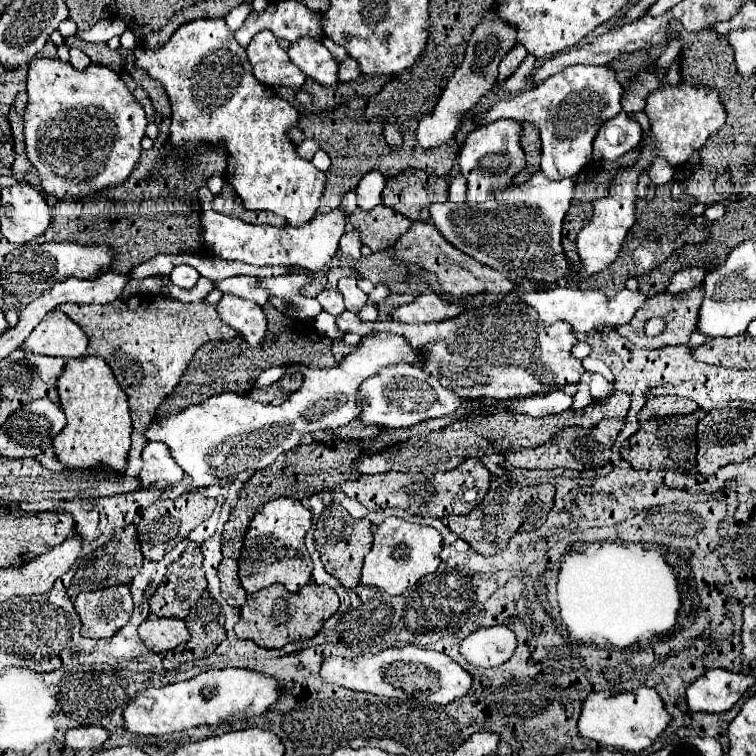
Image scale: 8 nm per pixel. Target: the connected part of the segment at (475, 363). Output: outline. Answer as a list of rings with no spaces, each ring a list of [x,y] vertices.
[[[493,302],[483,304],[479,308],[463,310],[461,316],[455,316],[453,320],[441,320],[441,322],[427,322],[427,324],[397,324],[397,322],[363,322],[357,318],[355,312],[345,310],[341,316],[337,316],[337,326],[343,332],[355,332],[359,336],[369,336],[373,332],[389,332],[399,334],[405,340],[409,340],[409,346],[417,348],[425,360],[421,366],[435,376],[445,388],[453,390],[461,398],[495,398],[495,400],[509,400],[509,398],[525,398],[535,394],[545,394],[549,390],[559,390],[565,384],[575,384],[581,380],[585,368],[581,366],[581,360],[571,354],[571,348],[577,344],[575,330],[571,324],[557,322],[551,326],[541,324],[537,312],[529,308],[527,304],[505,304],[505,302]]]

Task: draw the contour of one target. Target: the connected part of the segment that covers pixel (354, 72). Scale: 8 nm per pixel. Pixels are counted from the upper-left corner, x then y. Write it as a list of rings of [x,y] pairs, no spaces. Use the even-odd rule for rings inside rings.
[[[345,58],[343,62],[339,62],[339,76],[337,76],[339,82],[353,82],[359,76],[361,76],[361,72],[359,72],[359,66],[353,58]]]

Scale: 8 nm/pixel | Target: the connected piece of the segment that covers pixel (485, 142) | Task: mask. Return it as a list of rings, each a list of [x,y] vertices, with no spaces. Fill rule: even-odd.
[[[495,120],[491,124],[479,126],[473,132],[469,132],[459,152],[461,174],[467,178],[469,202],[483,202],[487,200],[489,192],[511,186],[513,176],[525,168],[525,154],[521,148],[521,130],[523,130],[521,122]]]

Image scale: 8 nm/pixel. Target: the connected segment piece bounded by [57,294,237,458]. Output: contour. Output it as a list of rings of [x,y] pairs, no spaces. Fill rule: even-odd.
[[[137,294],[129,300],[115,300],[107,306],[99,304],[75,304],[67,302],[57,306],[61,312],[65,312],[69,318],[73,318],[85,332],[91,336],[87,352],[91,356],[105,358],[105,362],[111,366],[121,390],[125,392],[129,400],[129,412],[131,412],[131,450],[129,458],[139,458],[141,450],[145,446],[143,432],[155,418],[155,408],[171,394],[171,390],[179,384],[181,374],[189,366],[193,354],[205,344],[213,340],[233,340],[237,336],[237,330],[229,328],[219,316],[217,316],[217,304],[183,304],[177,300],[165,300],[163,296],[147,296]]]

